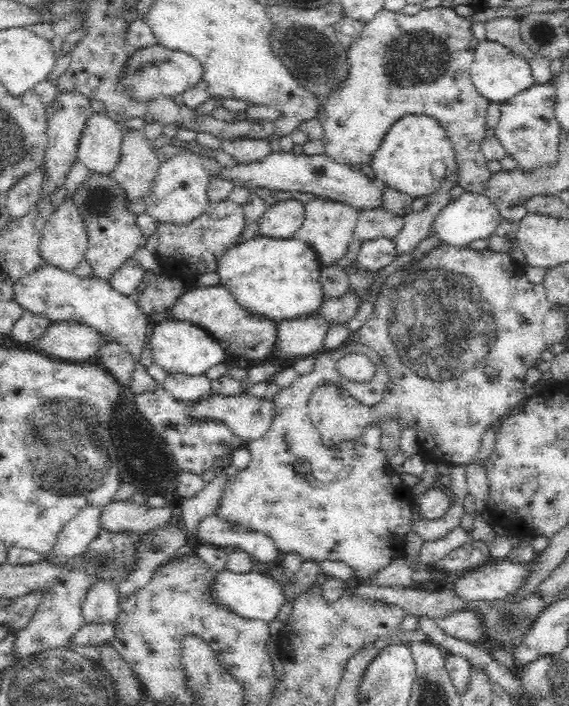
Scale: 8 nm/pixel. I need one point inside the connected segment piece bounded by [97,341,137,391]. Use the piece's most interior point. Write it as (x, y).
(114, 357)

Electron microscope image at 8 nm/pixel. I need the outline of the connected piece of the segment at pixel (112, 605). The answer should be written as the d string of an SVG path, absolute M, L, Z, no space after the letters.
M111 581L96 582L80 604L84 623L112 622L120 612L120 599L116 586Z

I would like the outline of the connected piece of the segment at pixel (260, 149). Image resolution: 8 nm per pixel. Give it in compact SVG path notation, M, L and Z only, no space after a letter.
M248 137L223 140L221 148L238 163L245 165L262 162L273 152L267 139L249 139Z

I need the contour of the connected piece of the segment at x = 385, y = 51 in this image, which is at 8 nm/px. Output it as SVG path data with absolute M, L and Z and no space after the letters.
M453 7L420 9L415 15L404 15L400 11L382 8L370 22L365 23L364 30L347 46L350 78L332 99L322 100L320 95L317 96L320 105L324 107L323 117L318 119L324 127L321 141L326 154L338 163L350 163L361 169L361 165L371 164L372 152L378 148L394 122L407 115L424 114L435 118L452 141L458 184L472 193L483 194L489 189L493 175L488 169L488 161L480 144L485 138L485 117L490 103L480 96L469 76L479 41L473 36L472 22L464 20L464 17L460 22L458 17Z

